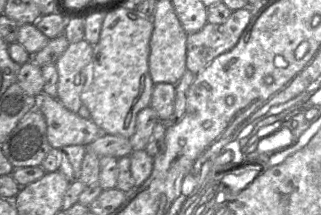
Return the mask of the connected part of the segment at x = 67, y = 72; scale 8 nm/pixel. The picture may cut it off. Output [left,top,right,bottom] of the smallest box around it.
[55,39,93,113]

